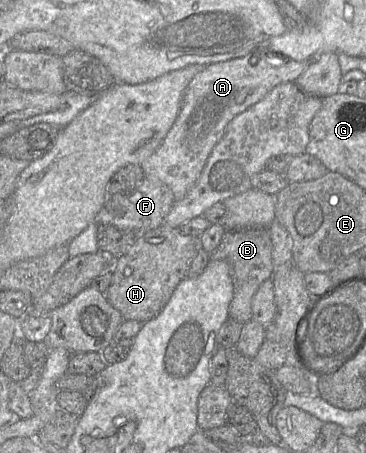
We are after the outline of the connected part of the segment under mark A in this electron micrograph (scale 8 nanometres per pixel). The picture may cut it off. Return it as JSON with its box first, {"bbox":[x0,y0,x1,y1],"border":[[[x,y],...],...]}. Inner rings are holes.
{"bbox":[140,45,309,201],"border":[[[266,45],[243,57],[205,66],[189,83],[178,116],[161,145],[140,164],[145,178],[158,179],[166,184],[173,192],[175,201],[183,199],[198,180],[210,153],[224,136],[232,119],[262,100],[278,84],[295,82],[309,63],[285,61],[282,62],[278,54],[270,51]]]}

